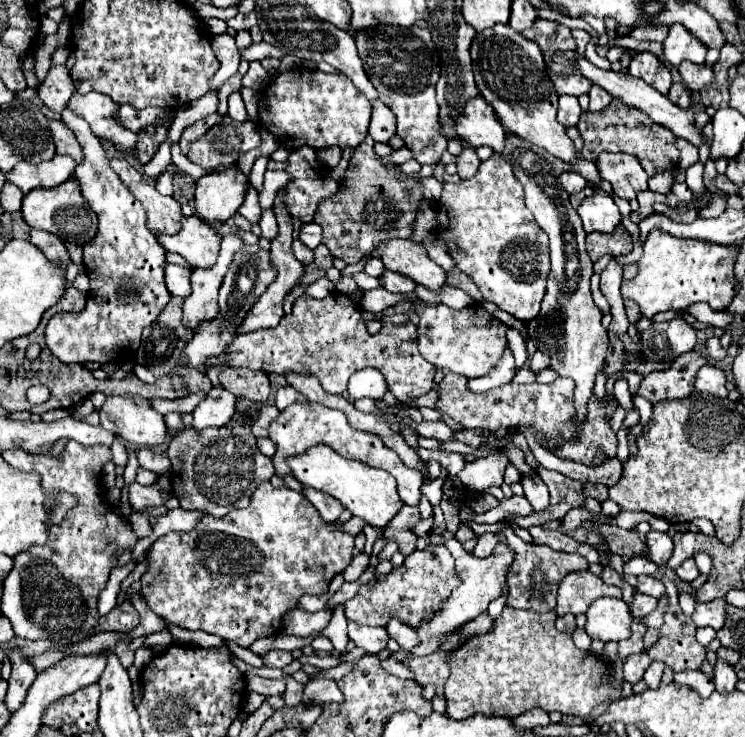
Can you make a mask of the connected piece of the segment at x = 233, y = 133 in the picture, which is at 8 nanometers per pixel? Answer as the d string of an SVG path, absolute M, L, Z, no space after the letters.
M225 116L219 124L209 128L205 136L191 142L187 150L187 158L201 168L217 168L217 166L235 166L241 154L261 144L258 125L253 122L237 122Z

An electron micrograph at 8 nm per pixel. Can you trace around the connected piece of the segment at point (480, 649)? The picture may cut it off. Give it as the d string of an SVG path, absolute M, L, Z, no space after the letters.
M505 606L491 630L447 652L451 676L445 684L447 714L455 720L467 716L519 716L531 708L575 714L587 718L595 706L621 698L621 682L615 682L613 662L579 650L569 632L555 628L557 614Z

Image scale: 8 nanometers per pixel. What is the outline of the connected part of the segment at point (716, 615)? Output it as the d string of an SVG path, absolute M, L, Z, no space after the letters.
M717 598L717 600L711 600L711 602L697 602L695 606L695 612L693 612L693 622L697 628L705 628L705 626L711 626L715 630L719 630L725 622L725 598Z

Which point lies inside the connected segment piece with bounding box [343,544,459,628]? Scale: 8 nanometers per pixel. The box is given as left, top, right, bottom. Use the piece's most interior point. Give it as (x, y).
(412, 593)

